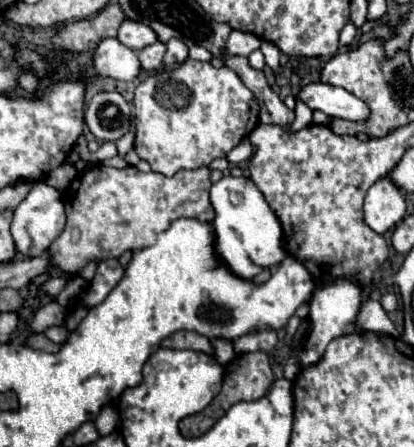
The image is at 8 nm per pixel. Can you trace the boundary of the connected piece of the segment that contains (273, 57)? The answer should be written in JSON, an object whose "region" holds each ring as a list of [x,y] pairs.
{"region":[[[267,40],[261,42],[261,52],[265,54],[265,62],[267,66],[271,66],[275,72],[279,70],[279,48]]]}

